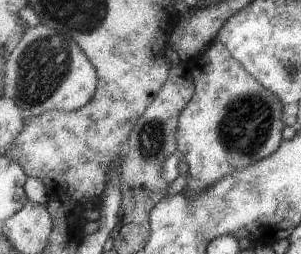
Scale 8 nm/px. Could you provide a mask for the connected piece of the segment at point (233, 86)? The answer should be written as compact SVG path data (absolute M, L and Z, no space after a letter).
M220 42L208 44L202 53L207 55L201 55L201 63L195 63L203 69L194 72L195 92L192 100L181 109L181 114L177 117L177 151L183 153L183 160L187 164L186 184L181 191L183 195L197 195L203 189L213 187L219 179L233 173L235 169L253 165L276 152L281 141L281 129L284 127L281 122L284 105L281 101L271 91L259 85L249 73L245 73L240 63Z

